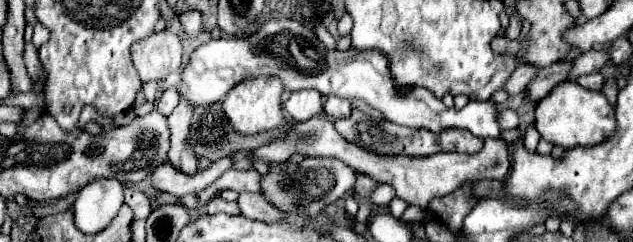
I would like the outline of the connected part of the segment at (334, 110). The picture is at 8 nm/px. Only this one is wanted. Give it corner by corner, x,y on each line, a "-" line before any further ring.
330,95
324,103
324,111
332,117
332,119
342,119
342,117
348,117
352,113
352,103
348,99
342,99
342,97
336,97
336,95

